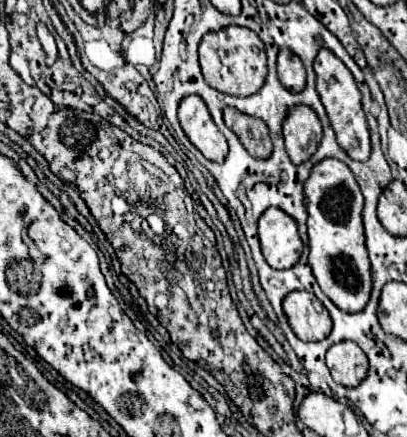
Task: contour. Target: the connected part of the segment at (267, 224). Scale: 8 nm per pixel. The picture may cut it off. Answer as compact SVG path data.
M269 207L259 217L259 241L265 261L275 269L293 267L303 251L297 223L277 207Z

